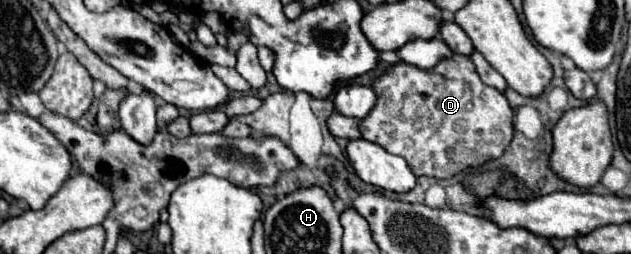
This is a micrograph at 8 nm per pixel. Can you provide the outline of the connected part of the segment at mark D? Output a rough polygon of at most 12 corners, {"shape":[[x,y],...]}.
{"shape":[[464,55],[398,63],[362,137],[418,177],[500,157],[514,111]]}

